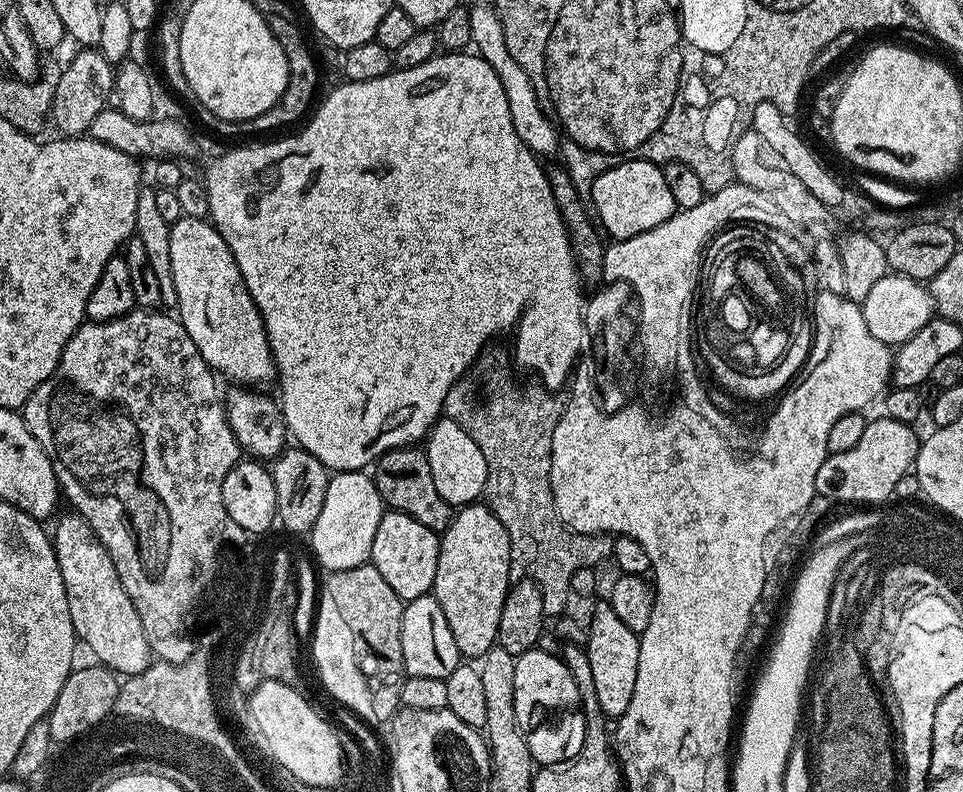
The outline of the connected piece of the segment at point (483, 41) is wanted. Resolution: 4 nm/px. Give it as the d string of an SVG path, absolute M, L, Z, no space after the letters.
M499 20L493 24L493 32L473 33L473 49L498 74L499 81L502 82L503 89L506 90L507 105L510 106L511 125L514 126L514 132L519 140L538 156L552 152L554 154L559 149L560 136L558 130L541 109L537 92L534 90L533 83L530 82L529 75L522 70L518 62L514 61L513 55L508 51L504 24Z

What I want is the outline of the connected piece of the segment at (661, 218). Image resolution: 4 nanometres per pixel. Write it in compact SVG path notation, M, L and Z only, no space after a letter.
M624 158L613 168L601 172L592 183L590 199L599 227L605 233L608 231L613 241L634 238L646 230L654 230L654 226L662 226L662 222L669 220L678 210L665 169L643 158Z

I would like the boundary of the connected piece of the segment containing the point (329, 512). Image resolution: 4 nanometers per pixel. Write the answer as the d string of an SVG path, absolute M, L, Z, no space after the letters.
M367 471L338 472L328 477L326 502L322 502L322 514L314 522L310 533L312 552L329 573L357 568L369 563L374 534L378 534L378 522L384 516L386 505L376 489L375 479Z

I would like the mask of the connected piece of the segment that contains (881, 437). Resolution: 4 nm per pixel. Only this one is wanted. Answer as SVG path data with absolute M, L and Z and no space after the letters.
M869 419L862 438L852 449L826 457L822 470L818 470L816 495L849 506L880 506L888 502L883 500L893 499L899 480L913 471L922 440L911 424L879 419Z

